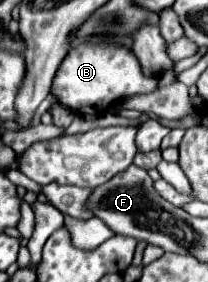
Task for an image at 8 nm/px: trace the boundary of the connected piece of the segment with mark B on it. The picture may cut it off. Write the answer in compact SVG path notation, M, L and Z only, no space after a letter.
M73 43L51 87L51 95L77 115L99 115L123 97L151 93L159 87L157 75L145 75L131 49L115 43Z

